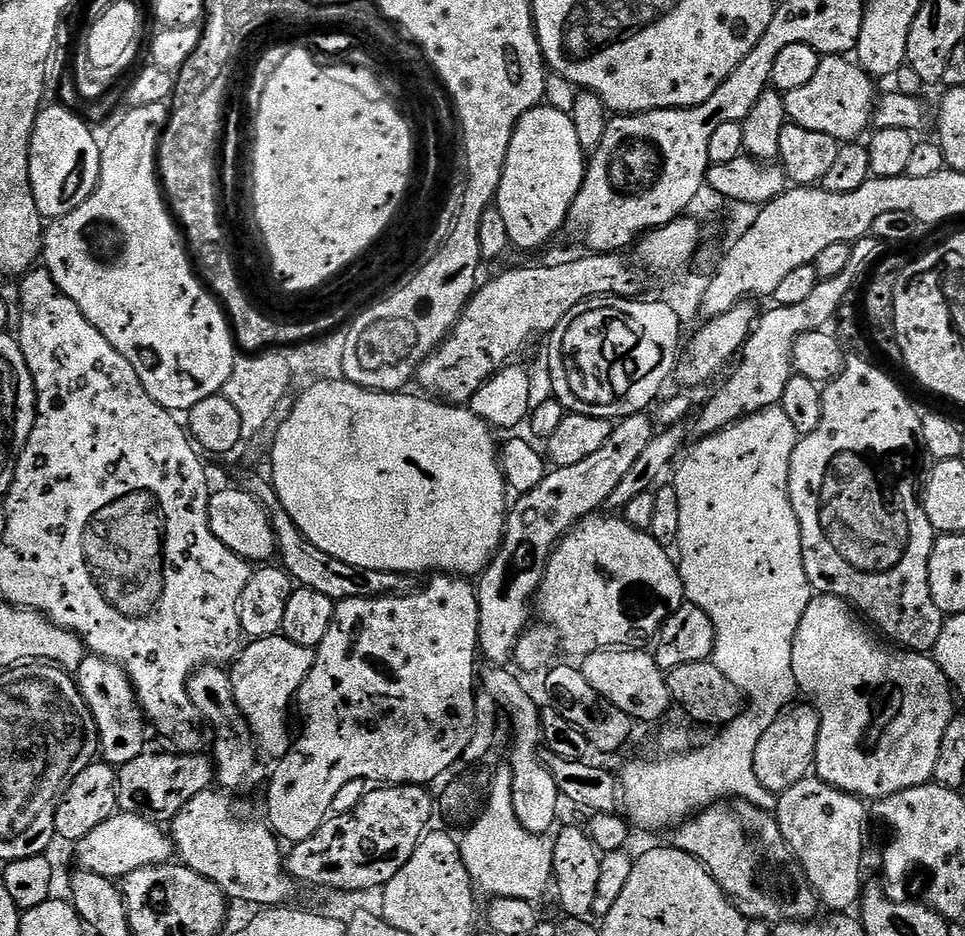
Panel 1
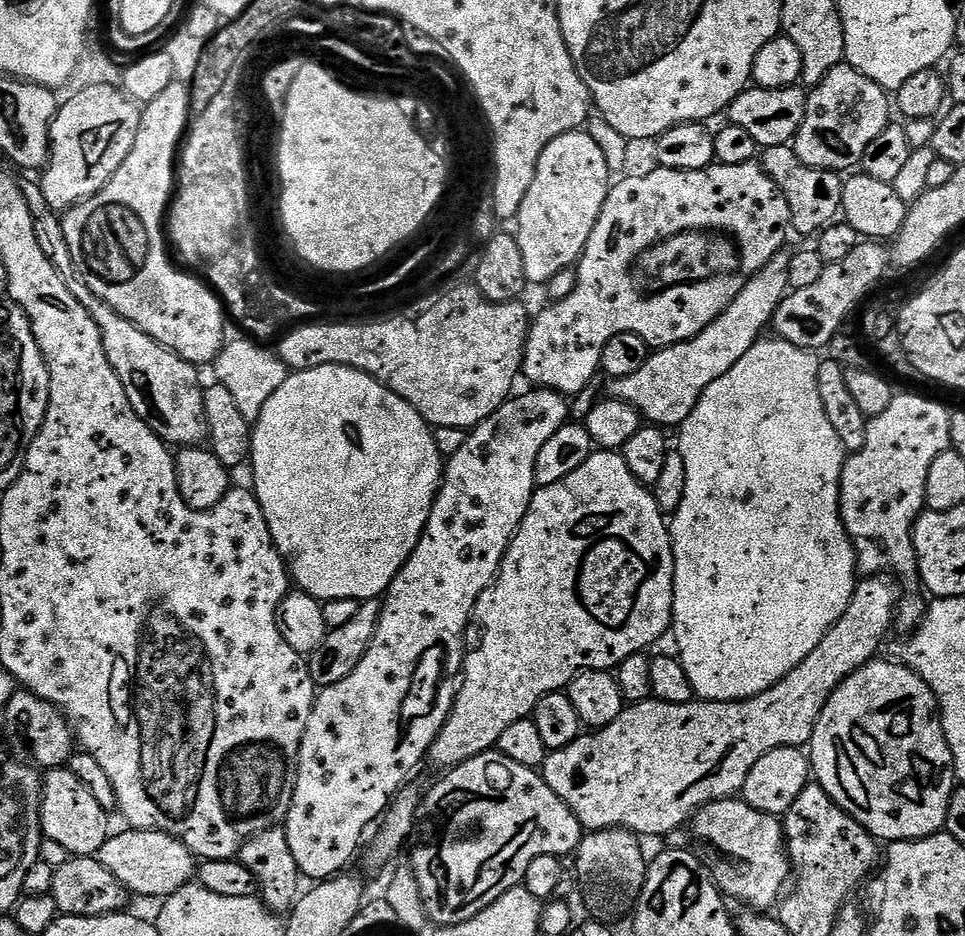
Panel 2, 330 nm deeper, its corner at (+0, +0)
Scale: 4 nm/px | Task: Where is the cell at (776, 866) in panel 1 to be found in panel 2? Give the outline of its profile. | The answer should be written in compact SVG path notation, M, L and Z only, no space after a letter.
M728 797L698 809L690 818L691 824L702 844L707 871L729 901L741 900L749 909L768 910L781 899L780 890L784 880L789 879L791 863L784 843L783 823L777 817L754 810L742 798Z

